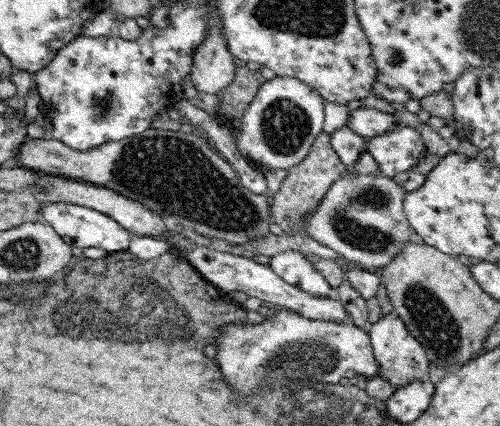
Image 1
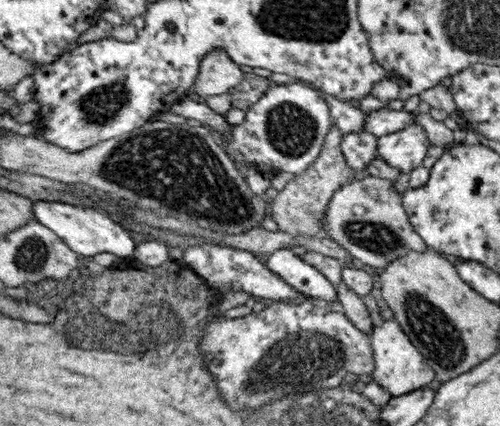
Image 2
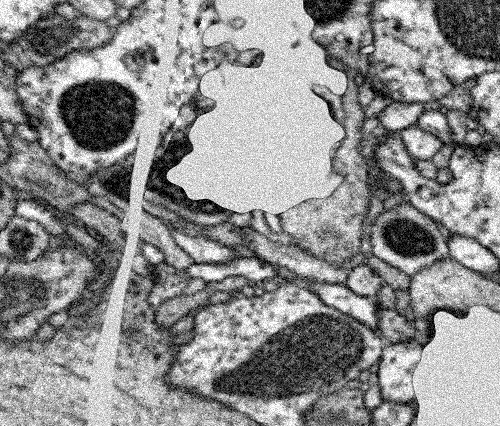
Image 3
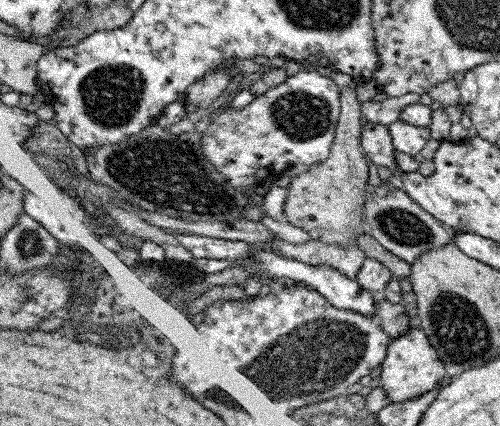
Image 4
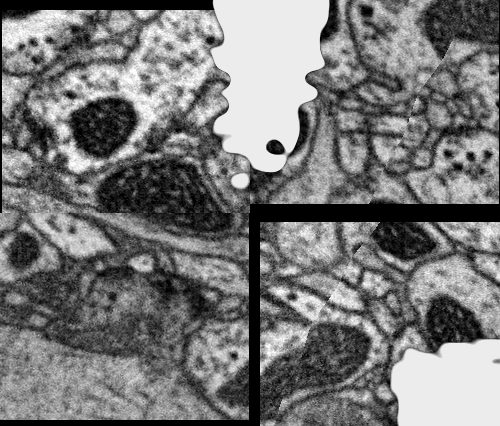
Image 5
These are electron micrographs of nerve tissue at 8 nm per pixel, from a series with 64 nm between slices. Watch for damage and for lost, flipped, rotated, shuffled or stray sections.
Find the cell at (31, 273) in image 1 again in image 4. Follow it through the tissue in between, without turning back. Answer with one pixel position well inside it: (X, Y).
(27, 250)

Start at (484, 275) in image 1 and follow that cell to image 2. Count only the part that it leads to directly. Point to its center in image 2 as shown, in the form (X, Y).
(489, 284)

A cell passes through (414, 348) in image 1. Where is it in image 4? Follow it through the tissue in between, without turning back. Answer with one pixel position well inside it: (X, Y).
(412, 369)

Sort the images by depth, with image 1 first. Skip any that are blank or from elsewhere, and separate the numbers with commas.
1, 2, 5, 4, 3

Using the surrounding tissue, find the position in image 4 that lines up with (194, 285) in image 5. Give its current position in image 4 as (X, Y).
(211, 266)

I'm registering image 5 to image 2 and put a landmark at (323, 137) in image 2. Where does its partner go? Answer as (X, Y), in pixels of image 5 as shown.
(310, 132)

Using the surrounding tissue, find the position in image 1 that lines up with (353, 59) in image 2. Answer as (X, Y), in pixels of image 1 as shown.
(352, 57)

